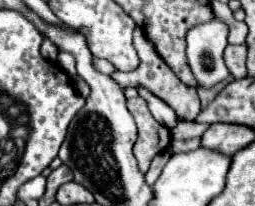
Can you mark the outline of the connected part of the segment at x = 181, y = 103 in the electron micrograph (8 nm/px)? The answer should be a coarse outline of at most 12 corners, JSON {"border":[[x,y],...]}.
{"border":[[135,28],[141,58],[133,72],[109,76],[125,88],[147,88],[183,122],[201,110],[197,90],[155,56]]}

